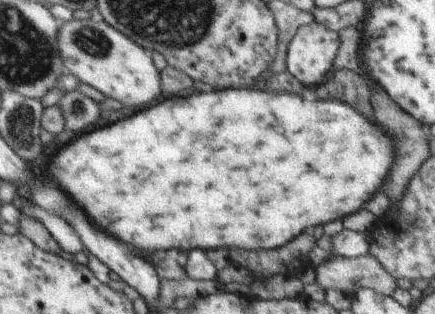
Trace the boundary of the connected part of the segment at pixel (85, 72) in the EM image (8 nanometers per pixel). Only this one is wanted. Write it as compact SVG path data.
M100 17L83 20L63 18L59 46L66 71L75 75L81 83L98 89L106 98L120 101L123 107L145 109L163 97L161 72L155 66L150 52Z

